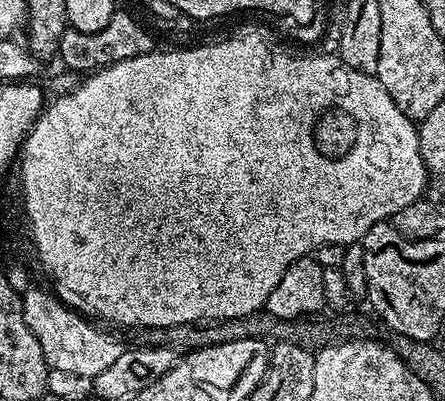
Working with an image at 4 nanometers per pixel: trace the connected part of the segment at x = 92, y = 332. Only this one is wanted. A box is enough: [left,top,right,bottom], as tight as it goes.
[20,287,126,378]

